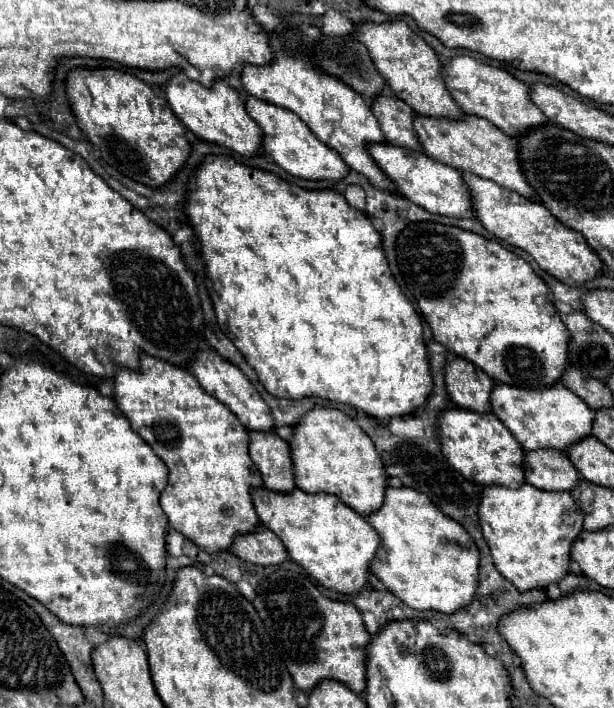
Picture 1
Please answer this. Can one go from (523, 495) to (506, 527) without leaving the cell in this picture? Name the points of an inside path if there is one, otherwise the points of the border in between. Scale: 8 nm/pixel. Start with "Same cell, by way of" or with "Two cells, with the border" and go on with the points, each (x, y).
Same cell, by way of (522, 517)

